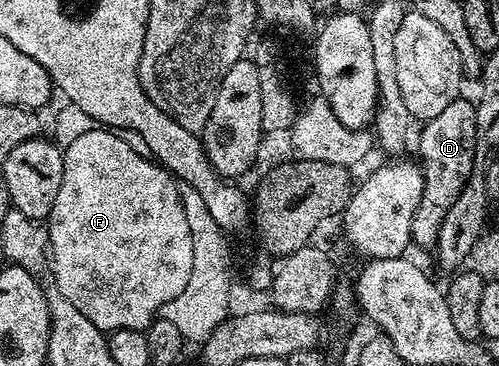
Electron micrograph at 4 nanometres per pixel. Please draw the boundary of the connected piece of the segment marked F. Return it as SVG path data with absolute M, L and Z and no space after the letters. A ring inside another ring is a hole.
M95 129L81 134L76 141L64 147L62 156L64 181L60 181L60 193L56 193L56 205L52 205L52 213L48 220L50 232L48 255L52 260L52 275L54 271L53 286L57 287L61 295L68 297L68 301L72 301L72 305L76 305L76 309L80 309L80 313L84 313L84 317L88 317L88 321L92 321L92 325L99 327L103 333L120 329L133 331L146 329L153 323L162 306L183 293L184 287L188 284L188 277L192 274L192 238L188 231L184 205L174 184L175 177L153 158L136 153L118 133L110 129Z

